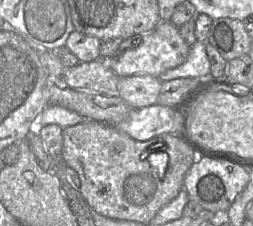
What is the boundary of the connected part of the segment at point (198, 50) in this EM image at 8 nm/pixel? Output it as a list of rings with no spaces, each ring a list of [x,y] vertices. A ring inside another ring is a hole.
[[[197,41],[190,46],[186,61],[162,73],[158,78],[162,81],[174,80],[177,78],[210,78],[210,62],[205,49],[205,42]]]

